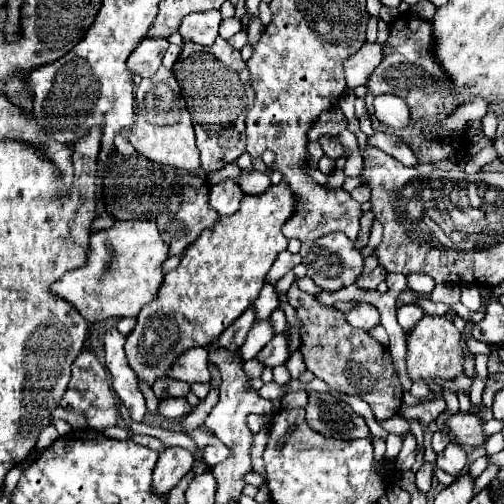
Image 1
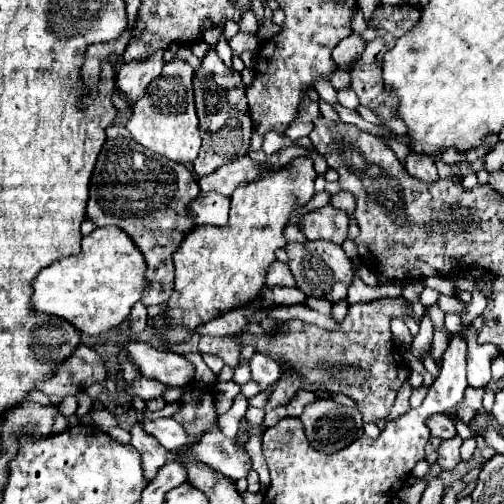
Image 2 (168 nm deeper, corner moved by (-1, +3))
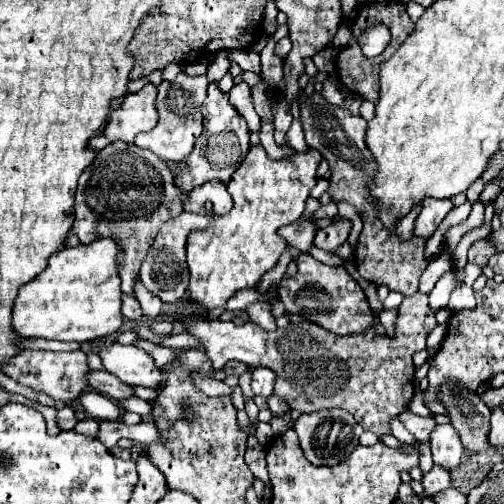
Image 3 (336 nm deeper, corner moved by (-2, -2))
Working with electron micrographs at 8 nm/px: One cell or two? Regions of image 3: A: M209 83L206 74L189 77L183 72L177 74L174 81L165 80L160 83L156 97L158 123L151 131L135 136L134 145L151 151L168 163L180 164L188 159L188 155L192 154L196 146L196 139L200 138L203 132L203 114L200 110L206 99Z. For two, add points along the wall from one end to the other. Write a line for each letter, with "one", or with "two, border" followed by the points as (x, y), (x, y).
A: one

